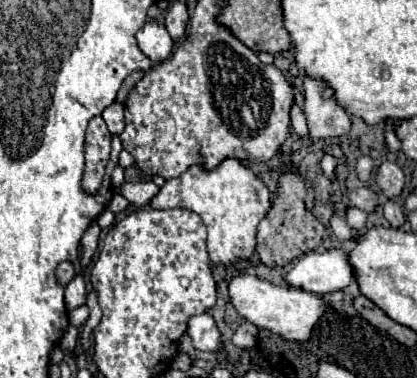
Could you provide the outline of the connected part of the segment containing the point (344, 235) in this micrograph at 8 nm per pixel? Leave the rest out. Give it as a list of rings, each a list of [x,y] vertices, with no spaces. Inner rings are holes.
[[[333,216],[331,218],[331,228],[333,228],[333,234],[341,240],[341,242],[349,242],[355,238],[355,232],[349,228],[349,224],[341,218],[341,216]]]

